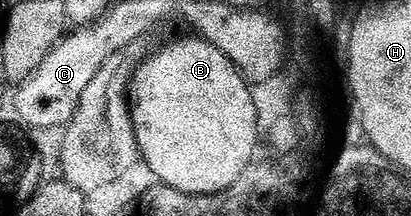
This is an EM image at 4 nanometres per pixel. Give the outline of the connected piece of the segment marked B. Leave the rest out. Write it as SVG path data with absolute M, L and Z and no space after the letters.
M202 38L175 44L149 57L136 67L131 81L131 115L141 158L145 159L160 183L180 192L218 192L254 159L253 147L259 143L251 84L222 50Z

